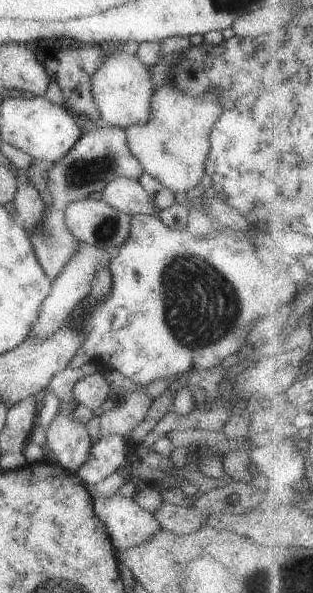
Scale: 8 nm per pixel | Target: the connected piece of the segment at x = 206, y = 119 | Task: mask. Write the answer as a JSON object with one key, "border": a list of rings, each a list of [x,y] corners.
{"border":[[[164,83],[150,95],[150,113],[146,123],[134,124],[124,128],[126,131],[126,145],[130,153],[140,163],[143,173],[154,177],[160,185],[164,185],[170,193],[183,193],[190,191],[200,184],[200,178],[204,173],[204,159],[208,153],[208,133],[214,121],[220,117],[220,103],[216,101],[216,91],[204,93],[202,97],[190,97],[174,89],[170,83]]]}

